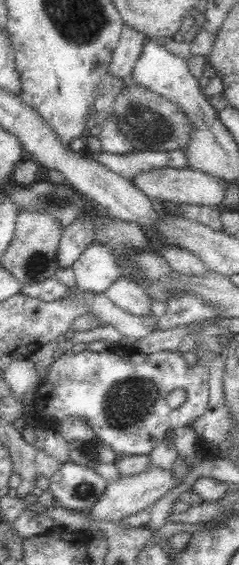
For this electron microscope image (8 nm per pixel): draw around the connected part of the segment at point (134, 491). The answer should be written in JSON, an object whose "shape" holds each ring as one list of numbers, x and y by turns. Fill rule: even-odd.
{"shape":[[151,465,147,470,139,474,120,476,117,480,108,483,105,492,101,494,101,498,93,504,91,509,87,510,87,513,95,520,118,522,126,516,151,508,157,500,165,496,169,490,179,486,179,484,181,484,181,481,175,479,171,469,163,469]]}

